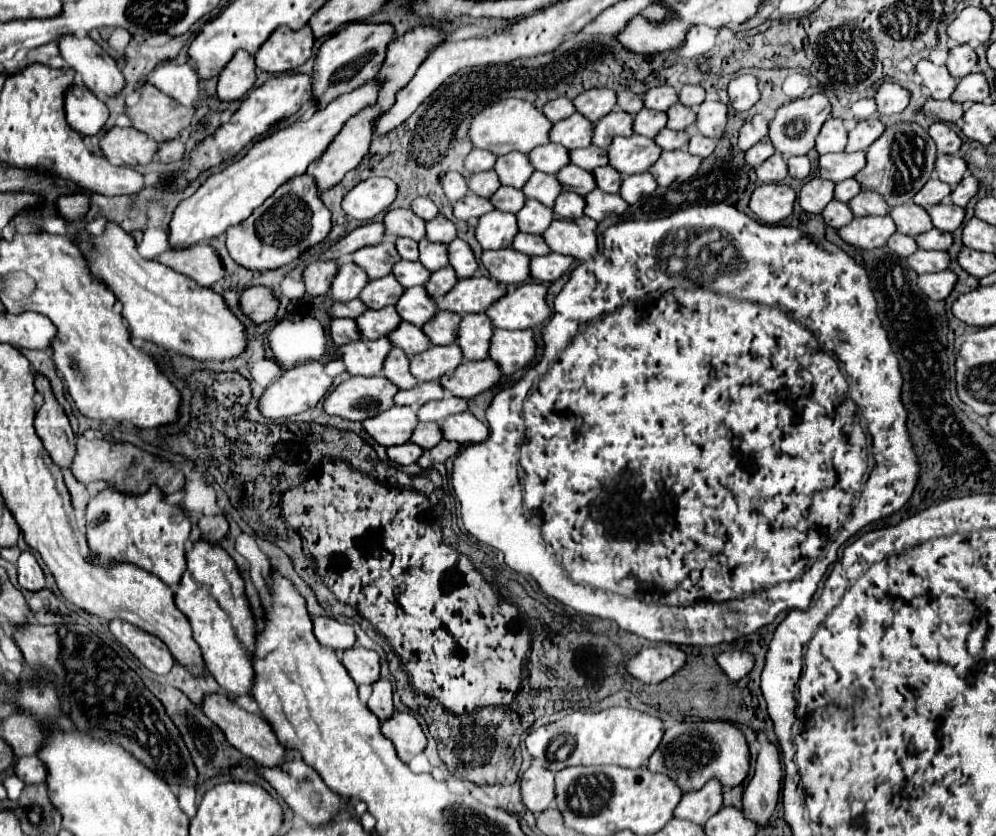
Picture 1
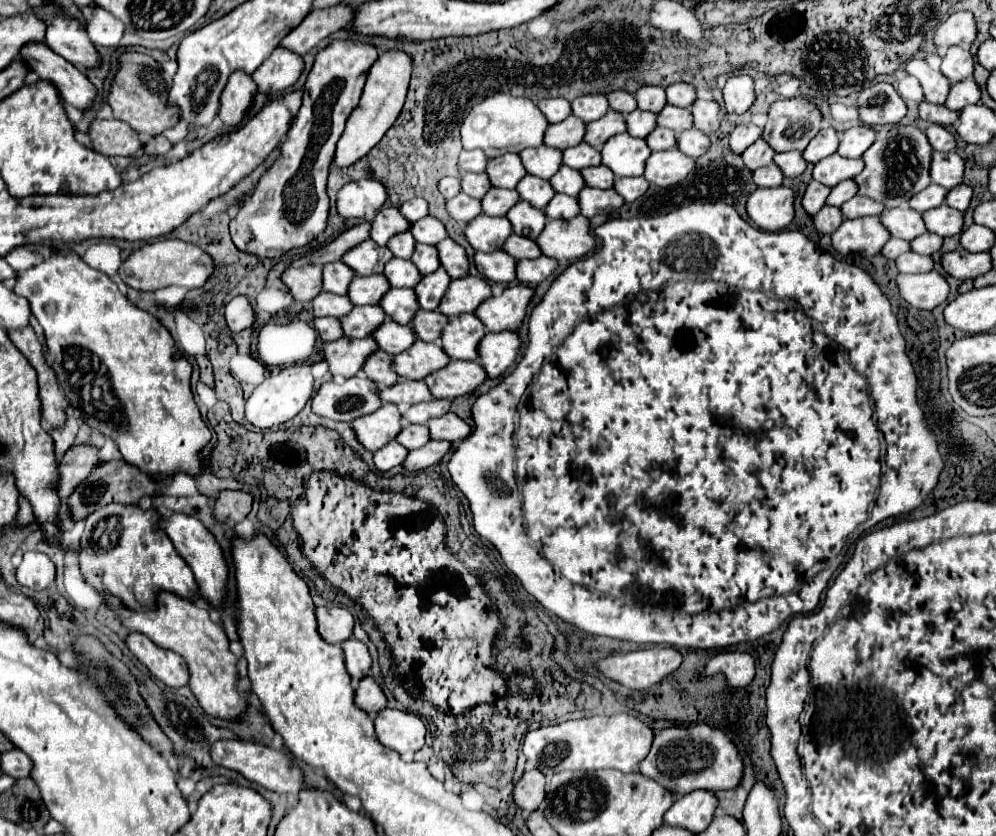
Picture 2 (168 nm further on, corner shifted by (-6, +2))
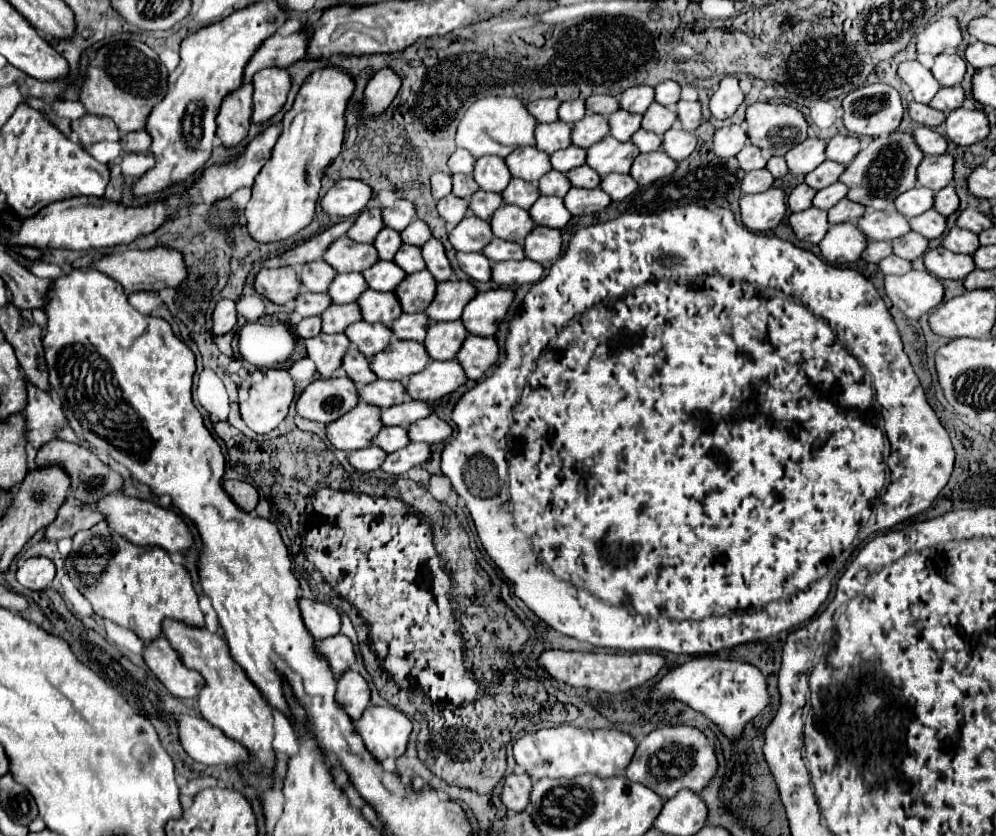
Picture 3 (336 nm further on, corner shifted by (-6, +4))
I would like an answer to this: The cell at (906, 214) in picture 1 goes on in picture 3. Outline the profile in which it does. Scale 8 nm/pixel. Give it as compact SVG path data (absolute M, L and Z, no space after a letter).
M888 208L888 210L880 210L880 212L866 212L858 220L856 226L864 232L864 236L870 242L878 242L878 240L892 242L892 240L904 236L906 232L910 232L908 220L896 208Z

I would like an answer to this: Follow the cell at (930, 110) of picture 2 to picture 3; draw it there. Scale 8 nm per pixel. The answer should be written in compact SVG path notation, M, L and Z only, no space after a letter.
M910 102L910 106L908 106L908 116L910 116L914 122L918 122L918 124L922 124L922 126L928 126L928 128L940 126L940 124L944 122L944 118L946 118L944 112L934 110L934 108L930 108L928 104L918 104L918 102Z

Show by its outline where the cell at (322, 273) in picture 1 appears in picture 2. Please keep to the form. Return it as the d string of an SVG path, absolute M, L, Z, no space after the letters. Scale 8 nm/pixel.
M302 266L302 268L288 268L282 274L284 284L290 288L294 298L298 302L310 302L316 298L316 294L322 292L322 280L320 280L320 266Z

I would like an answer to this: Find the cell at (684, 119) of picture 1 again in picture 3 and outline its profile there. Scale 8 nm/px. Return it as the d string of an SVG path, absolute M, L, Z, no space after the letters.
M654 102L654 104L644 112L644 116L642 116L642 128L648 130L648 132L654 132L654 134L660 134L660 136L662 136L676 120L678 120L678 118L676 118L674 110L666 108L666 106L658 104L658 102Z

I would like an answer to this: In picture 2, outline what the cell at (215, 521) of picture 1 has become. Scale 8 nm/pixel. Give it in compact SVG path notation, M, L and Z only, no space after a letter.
M224 490L220 492L216 504L214 504L214 520L218 522L228 522L230 526L236 526L246 518L246 514L252 508L252 496L246 492L236 492L236 490Z

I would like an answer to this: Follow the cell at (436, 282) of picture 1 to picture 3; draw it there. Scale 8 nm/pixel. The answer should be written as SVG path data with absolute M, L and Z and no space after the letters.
M428 270L414 272L406 276L404 282L400 282L400 286L396 286L396 298L400 298L402 312L406 314L424 312L432 302L434 294L436 294L436 280L432 278L432 274L428 274Z

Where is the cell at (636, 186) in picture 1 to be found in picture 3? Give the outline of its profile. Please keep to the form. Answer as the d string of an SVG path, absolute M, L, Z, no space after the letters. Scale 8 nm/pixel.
M608 174L600 180L600 188L612 200L624 200L628 194L632 194L638 188L638 184L628 174Z

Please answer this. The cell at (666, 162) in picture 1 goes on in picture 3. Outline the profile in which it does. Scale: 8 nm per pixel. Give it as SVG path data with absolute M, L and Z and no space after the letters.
M654 150L648 154L636 156L636 160L630 168L630 176L638 184L650 184L650 182L656 182L658 178L670 176L676 170L676 166L678 166L678 162L668 158L668 154L664 154L662 150Z

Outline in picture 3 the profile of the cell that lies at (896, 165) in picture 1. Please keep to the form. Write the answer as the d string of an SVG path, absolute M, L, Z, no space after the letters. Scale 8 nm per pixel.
M892 132L886 136L882 146L882 136L874 138L858 156L846 166L844 174L838 178L842 184L848 186L846 198L866 206L868 210L884 210L894 204L896 196L916 186L916 168L924 158L922 150L916 148L916 142L910 134Z

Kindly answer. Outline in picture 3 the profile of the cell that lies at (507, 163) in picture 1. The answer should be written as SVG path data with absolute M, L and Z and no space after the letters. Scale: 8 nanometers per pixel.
M484 156L476 160L472 178L476 180L478 188L486 192L502 192L512 180L504 160L498 156Z

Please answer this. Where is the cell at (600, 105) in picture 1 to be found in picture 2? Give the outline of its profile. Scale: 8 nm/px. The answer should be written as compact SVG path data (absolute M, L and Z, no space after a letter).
M586 94L572 102L572 110L574 110L574 116L582 118L588 124L604 116L610 108L608 108L608 100L604 94Z

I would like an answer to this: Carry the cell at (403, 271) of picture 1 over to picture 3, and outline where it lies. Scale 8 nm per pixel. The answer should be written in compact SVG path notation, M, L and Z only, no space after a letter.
M378 260L374 266L362 272L368 288L378 292L390 292L404 280L404 270L400 270L394 262Z

